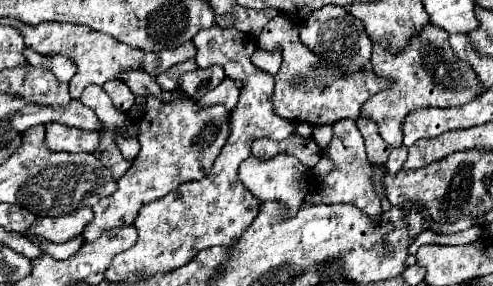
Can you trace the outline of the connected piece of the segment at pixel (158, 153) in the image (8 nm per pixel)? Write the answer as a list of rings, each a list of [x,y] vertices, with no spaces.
[[[156,97],[146,99],[146,109],[140,117],[140,131],[138,141],[142,145],[142,151],[138,153],[132,167],[116,181],[116,193],[110,197],[100,199],[94,209],[94,219],[86,225],[82,237],[86,241],[94,241],[100,237],[102,231],[132,225],[138,211],[170,193],[174,187],[178,187],[184,181],[202,179],[220,149],[224,147],[230,131],[230,111],[224,105],[212,105],[212,107],[196,107],[192,99],[182,101],[170,101],[162,103]]]

